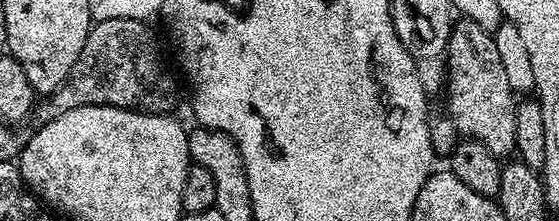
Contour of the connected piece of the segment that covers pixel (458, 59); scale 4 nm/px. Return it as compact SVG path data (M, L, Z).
M460 18L451 28L451 36L447 42L445 60L447 59L447 107L446 114L451 116L460 136L476 139L489 153L496 157L511 155L515 149L517 133L517 117L515 108L517 96L509 85L501 57L497 54L495 36L490 31L481 29L481 25L473 25L473 21Z

